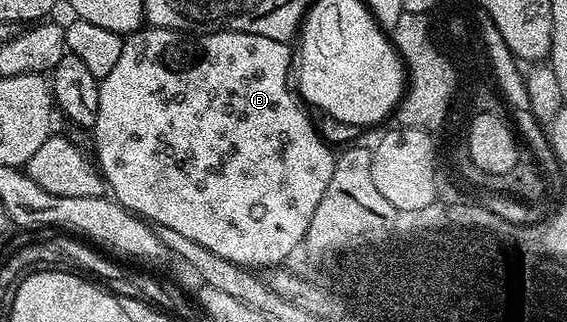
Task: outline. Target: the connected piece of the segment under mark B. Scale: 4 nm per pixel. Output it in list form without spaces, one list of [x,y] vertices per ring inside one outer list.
[[[152,26],[142,27],[140,30],[132,33],[125,40],[123,46],[123,54],[119,54],[119,63],[111,69],[111,74],[107,74],[100,80],[101,89],[99,90],[99,114],[95,126],[91,129],[93,136],[93,144],[97,147],[97,160],[95,159],[96,167],[99,169],[100,175],[103,177],[108,191],[111,193],[112,199],[118,204],[128,208],[130,212],[144,218],[146,221],[152,222],[154,225],[162,224],[163,226],[171,227],[176,232],[183,234],[186,238],[191,238],[192,242],[199,242],[201,246],[205,246],[207,250],[213,251],[221,258],[230,260],[231,263],[242,265],[249,270],[259,270],[257,268],[272,269],[274,266],[282,265],[291,250],[298,246],[300,240],[304,237],[304,232],[309,228],[311,218],[315,214],[315,206],[319,206],[319,198],[323,198],[323,190],[327,190],[327,182],[331,182],[331,174],[333,173],[333,162],[335,152],[330,145],[322,140],[317,132],[317,125],[304,112],[302,101],[295,95],[294,89],[291,87],[291,68],[289,72],[289,63],[294,63],[295,56],[289,53],[290,45],[283,40],[275,38],[263,38],[263,34],[247,34],[246,32],[219,32],[216,30],[206,31],[204,34],[190,34],[175,28],[155,28]]]

